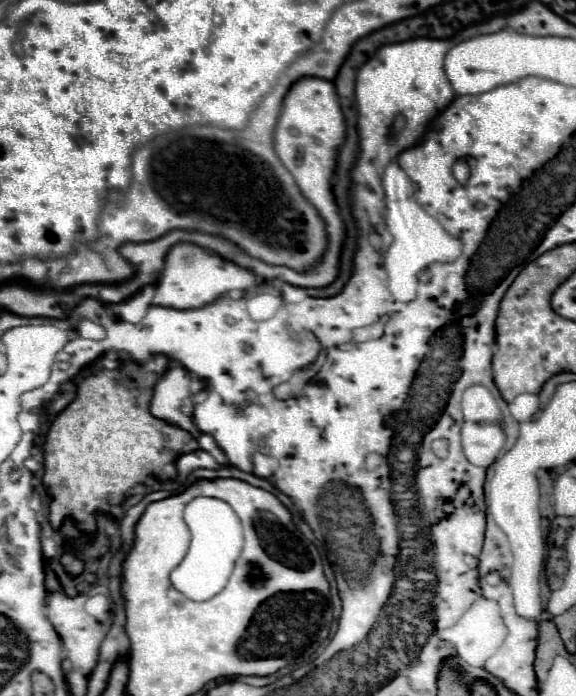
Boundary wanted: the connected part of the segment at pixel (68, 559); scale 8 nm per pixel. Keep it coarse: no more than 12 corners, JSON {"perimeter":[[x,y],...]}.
{"perimeter":[[63,555],[61,563],[71,577],[83,571],[83,563],[73,555]]}

